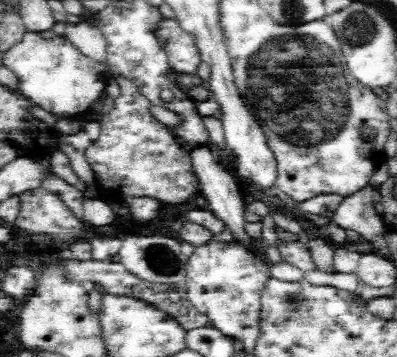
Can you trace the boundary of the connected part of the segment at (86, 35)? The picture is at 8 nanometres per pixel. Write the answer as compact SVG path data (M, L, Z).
M67 24L67 40L73 42L73 46L77 46L81 50L83 56L103 64L107 50L105 50L105 38L103 34L97 30L97 26L91 24Z

